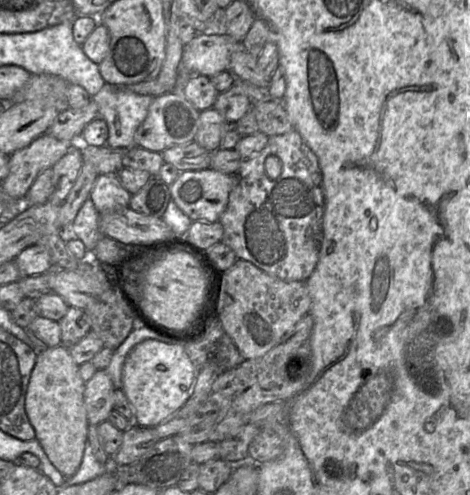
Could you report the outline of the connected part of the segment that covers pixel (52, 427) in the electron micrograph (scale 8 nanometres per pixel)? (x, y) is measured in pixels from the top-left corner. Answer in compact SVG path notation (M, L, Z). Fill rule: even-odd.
M64 345L38 352L25 400L27 417L37 439L54 467L66 478L73 476L83 458L88 437L88 420L84 402L85 383Z

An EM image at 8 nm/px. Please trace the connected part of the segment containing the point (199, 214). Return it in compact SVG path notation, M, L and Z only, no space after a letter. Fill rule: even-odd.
M212 168L182 171L169 186L171 199L193 222L219 221L226 209L233 176Z

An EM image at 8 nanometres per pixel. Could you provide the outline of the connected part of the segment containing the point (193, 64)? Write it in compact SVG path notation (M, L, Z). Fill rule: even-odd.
M197 33L183 46L180 65L190 75L211 78L219 72L229 70L230 55L237 48L243 48L241 42L226 35Z

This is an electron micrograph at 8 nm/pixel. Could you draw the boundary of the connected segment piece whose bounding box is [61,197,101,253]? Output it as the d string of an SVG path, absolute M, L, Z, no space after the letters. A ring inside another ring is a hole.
M89 197L79 209L69 229L61 229L62 239L66 242L70 238L78 238L87 252L92 253L101 237L99 215Z

